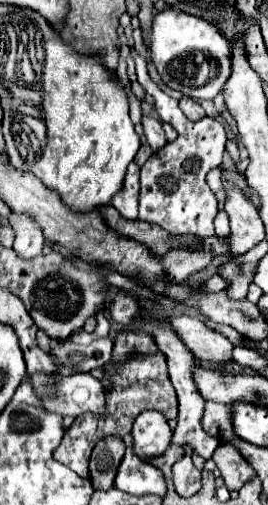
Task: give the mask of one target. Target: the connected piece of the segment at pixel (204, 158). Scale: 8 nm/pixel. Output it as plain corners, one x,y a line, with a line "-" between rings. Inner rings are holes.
135,57
137,65
137,81
145,87
149,95
155,97
155,107
159,117
165,123
171,123
179,137
167,143
161,151
153,153
141,165
141,191
139,191
139,219
147,223
155,223
171,235
185,235
191,233
199,239
213,235
213,219
217,215
217,199
205,183
205,175
223,163
225,153
225,129
221,121
203,117
199,121
189,121
179,105
177,99
169,97
159,89
157,83
151,81
147,73
147,63
143,57

